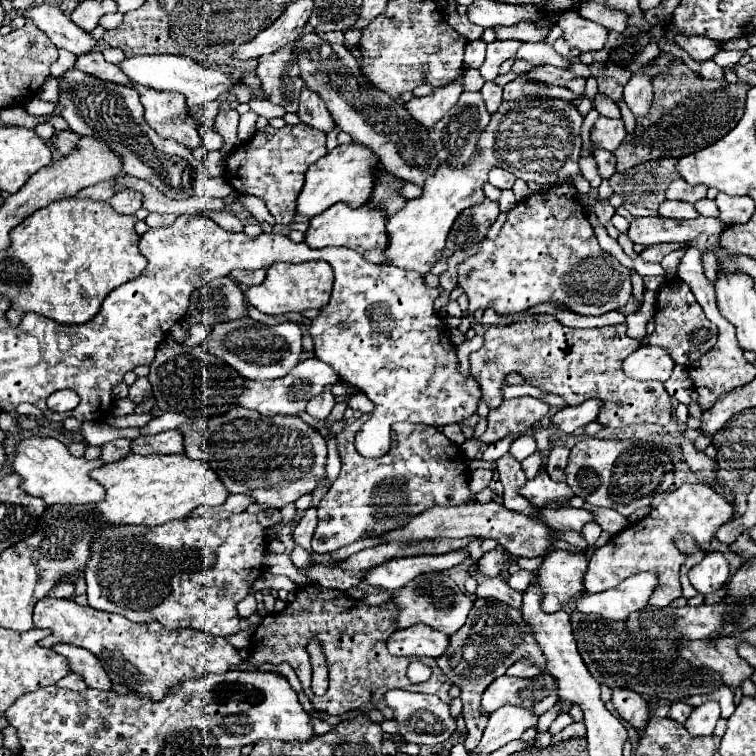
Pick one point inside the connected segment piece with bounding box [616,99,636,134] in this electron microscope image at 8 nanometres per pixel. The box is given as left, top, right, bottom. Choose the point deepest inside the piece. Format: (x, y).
(627, 116)

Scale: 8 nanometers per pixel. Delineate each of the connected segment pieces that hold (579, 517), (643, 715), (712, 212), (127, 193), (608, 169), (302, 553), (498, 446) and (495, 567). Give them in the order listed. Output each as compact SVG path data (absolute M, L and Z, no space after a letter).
M562 506L558 510L550 510L550 508L540 508L540 518L550 524L550 528L554 530L576 530L580 532L584 528L584 524L594 520L594 514L586 508L572 508L572 506Z
M614 688L610 702L624 720L638 728L638 732L644 730L650 714L648 704L642 700L642 696L638 696L638 692L630 692L630 688Z
M704 198L704 200L698 200L694 206L696 206L696 210L698 210L700 216L718 216L718 208L716 208L714 200Z
M124 190L124 192L118 192L114 194L108 204L120 212L120 214L134 214L136 210L140 210L142 206L142 194L140 192L132 192L132 190Z
M594 150L592 156L594 156L596 164L598 164L600 178L610 178L614 174L614 164L616 164L614 154L608 152L608 150Z
M296 546L296 548L292 550L292 554L290 554L290 560L292 560L298 568L304 568L304 566L310 562L310 554L308 554L304 548Z
M518 434L506 436L506 438L502 438L502 440L494 442L494 444L490 444L490 446L484 450L482 458L484 458L484 460L498 460L498 458L502 458L502 456L508 452L508 448L510 448L510 442L512 442L514 438L518 438Z
M500 546L486 552L476 564L478 576L490 576L490 578L500 576L506 568L508 568L508 558L504 556L504 550L500 550Z

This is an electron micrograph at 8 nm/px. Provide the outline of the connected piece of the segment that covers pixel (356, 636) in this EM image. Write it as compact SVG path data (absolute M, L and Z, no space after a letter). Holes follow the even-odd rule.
M318 584L300 586L294 602L290 602L282 612L270 612L262 618L260 626L256 628L256 634L250 638L250 650L252 658L250 662L254 666L262 662L270 664L282 664L288 662L302 688L304 694L310 698L314 710L324 710L328 714L344 714L348 710L356 710L362 704L370 702L382 702L384 692L392 688L420 688L422 692L432 692L446 704L452 702L448 688L450 680L442 674L434 658L396 658L390 656L386 641L396 628L396 608L394 604L380 604L380 606L366 606L360 600L354 600L346 596L346 592L340 590L328 590ZM312 638L318 638L322 644L322 652L326 656L328 664L328 692L324 696L316 696L310 688L312 682L312 664L310 654L306 650L308 642ZM420 660L432 668L430 680L422 684L410 684L406 670L408 664Z

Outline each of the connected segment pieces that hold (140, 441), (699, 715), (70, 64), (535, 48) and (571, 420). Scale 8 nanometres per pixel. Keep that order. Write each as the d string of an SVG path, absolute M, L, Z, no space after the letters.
M166 430L154 436L138 436L132 440L134 454L182 454L182 434L178 430Z
M706 702L690 714L684 726L692 736L712 736L718 718L720 718L720 706L716 702Z
M58 49L58 60L52 64L52 76L60 76L64 74L66 70L74 68L74 62L76 62L76 54L68 52L68 50Z
M536 42L536 44L522 44L516 52L514 60L526 60L532 66L540 64L552 64L558 68L568 68L568 60L562 58L550 44Z
M592 398L592 400L586 400L586 402L578 404L578 406L560 408L560 410L552 416L550 428L552 428L556 434L572 434L576 428L582 428L582 426L586 426L588 422L594 422L600 406L602 406L600 400Z

